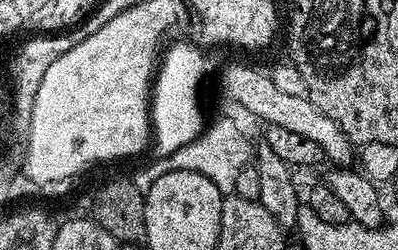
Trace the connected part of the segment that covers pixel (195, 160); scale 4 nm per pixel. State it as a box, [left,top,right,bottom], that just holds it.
[132,120,252,194]

